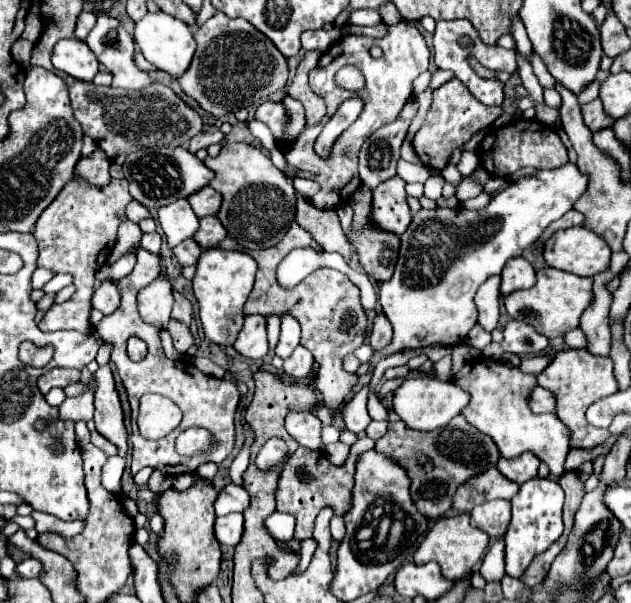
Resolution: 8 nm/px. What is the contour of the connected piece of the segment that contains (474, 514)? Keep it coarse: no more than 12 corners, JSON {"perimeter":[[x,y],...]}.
{"perimeter":[[497,499],[477,505],[471,523],[491,539],[511,521],[511,503]]}

